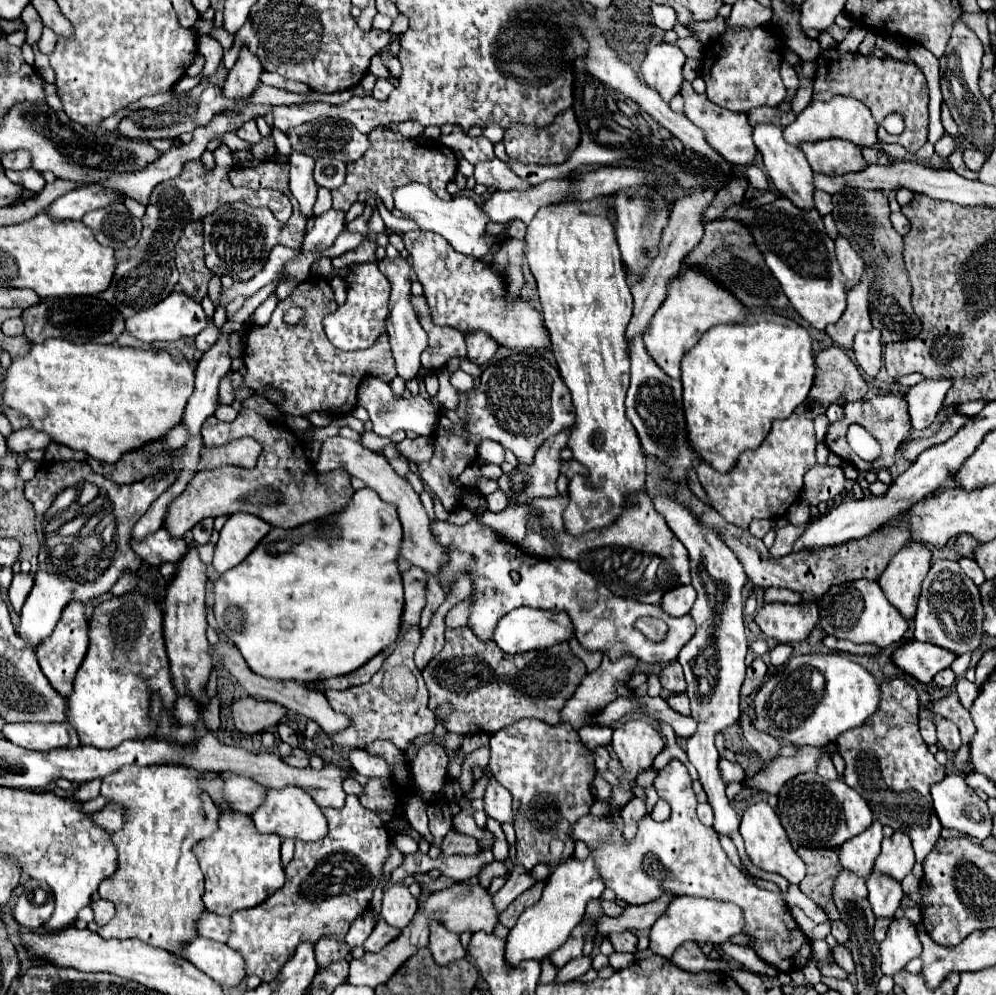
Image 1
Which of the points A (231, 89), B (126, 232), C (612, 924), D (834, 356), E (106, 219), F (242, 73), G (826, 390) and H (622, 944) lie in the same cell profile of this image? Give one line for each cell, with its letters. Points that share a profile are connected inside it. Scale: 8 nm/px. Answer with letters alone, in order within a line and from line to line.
A F
B E
C
D G
H

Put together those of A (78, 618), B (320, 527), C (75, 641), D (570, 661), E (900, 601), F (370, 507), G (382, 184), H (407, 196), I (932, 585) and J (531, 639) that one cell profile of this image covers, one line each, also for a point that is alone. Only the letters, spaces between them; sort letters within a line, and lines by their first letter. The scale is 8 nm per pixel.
A C
B F
D
E
G
H
I
J

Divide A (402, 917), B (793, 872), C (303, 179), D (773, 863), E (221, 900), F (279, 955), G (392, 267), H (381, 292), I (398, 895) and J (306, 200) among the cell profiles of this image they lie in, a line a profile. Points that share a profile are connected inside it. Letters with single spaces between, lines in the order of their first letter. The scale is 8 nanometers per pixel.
A I
B D
C J
E
F
G
H

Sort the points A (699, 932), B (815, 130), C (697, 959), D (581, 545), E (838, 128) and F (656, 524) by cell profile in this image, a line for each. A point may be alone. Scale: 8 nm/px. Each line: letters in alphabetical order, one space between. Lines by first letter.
A
B E
C
D F

